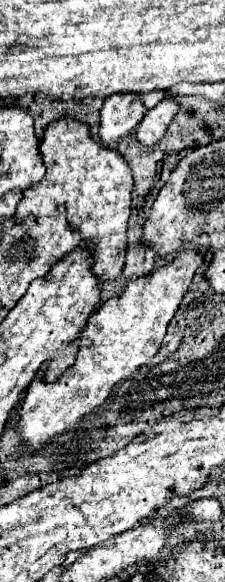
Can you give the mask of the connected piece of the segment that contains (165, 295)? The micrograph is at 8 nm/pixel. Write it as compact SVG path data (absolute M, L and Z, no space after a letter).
M178 250L172 260L160 262L146 276L130 280L118 296L110 298L98 312L92 314L90 326L84 332L84 336L90 340L90 344L82 346L78 350L76 362L66 372L62 372L54 382L46 384L44 382L46 364L44 364L44 368L38 374L38 378L26 390L26 398L24 398L24 404L22 404L20 424L16 428L20 432L20 436L22 436L26 454L30 454L28 450L40 448L52 436L64 432L64 428L76 428L90 410L94 410L96 406L104 404L104 400L108 398L112 386L118 380L128 378L136 368L140 368L142 364L146 364L148 360L152 360L156 356L156 352L160 350L162 338L166 334L166 326L174 318L174 314L176 314L176 310L178 310L178 306L180 306L180 302L182 302L182 298L184 298L192 278L194 278L196 268L200 268L202 264L204 264L204 252L200 252L200 250Z

